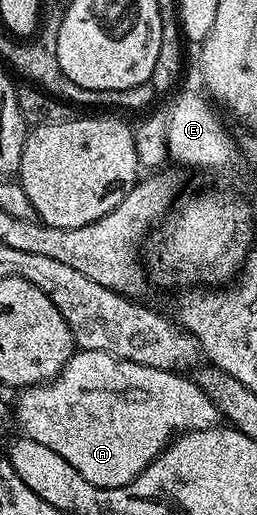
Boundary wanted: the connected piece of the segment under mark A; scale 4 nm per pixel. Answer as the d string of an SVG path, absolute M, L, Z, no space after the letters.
M77 350L68 358L68 364L63 367L55 379L49 379L47 383L36 383L32 387L25 387L19 392L16 399L16 419L20 422L20 427L27 438L33 439L39 445L44 445L47 449L52 449L58 456L64 458L70 463L88 481L95 487L124 487L130 481L134 481L138 476L148 468L164 448L176 438L177 435L186 431L197 431L207 427L215 427L221 422L222 416L220 410L202 393L202 389L191 379L183 379L183 374L174 371L163 371L162 369L150 369L146 365L138 365L134 361L126 361L114 357L110 353L101 351L82 351Z

